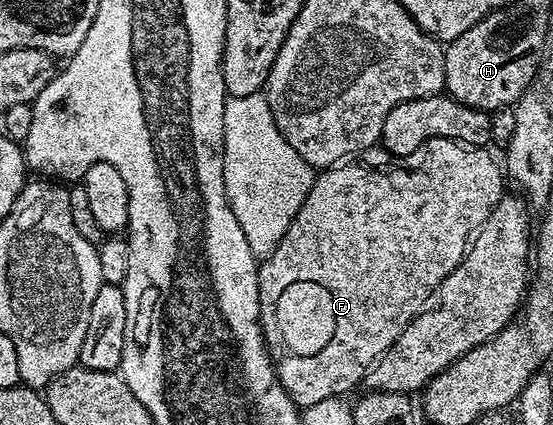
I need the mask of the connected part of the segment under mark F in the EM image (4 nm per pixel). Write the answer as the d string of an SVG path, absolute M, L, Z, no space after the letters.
M437 137L426 142L421 154L422 165L414 165L411 169L406 166L405 160L391 155L387 149L375 147L366 149L363 153L355 153L353 157L337 165L323 168L315 176L300 211L296 211L296 219L292 219L288 231L284 231L284 239L280 239L278 246L258 267L258 322L262 324L262 337L265 338L266 347L274 359L278 383L284 391L288 391L295 405L305 407L312 403L320 403L320 399L342 397L349 389L361 386L366 380L366 372L376 364L379 357L386 354L392 343L396 343L396 339L408 327L408 323L427 308L438 286L461 263L471 241L477 237L478 229L488 219L498 200L504 196L504 169L499 162L498 165L494 162L490 151L489 148L480 145L465 145L462 141L455 141L453 137Z

